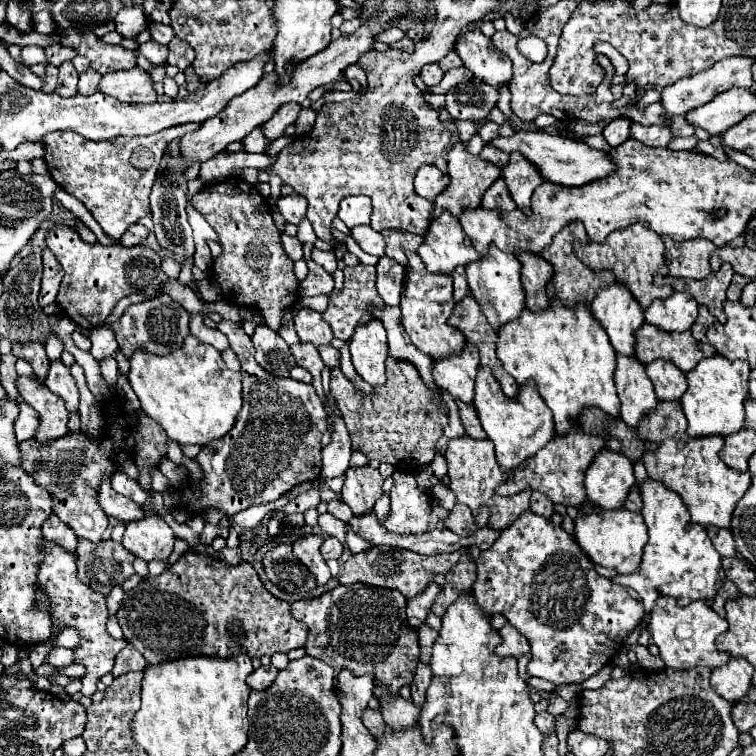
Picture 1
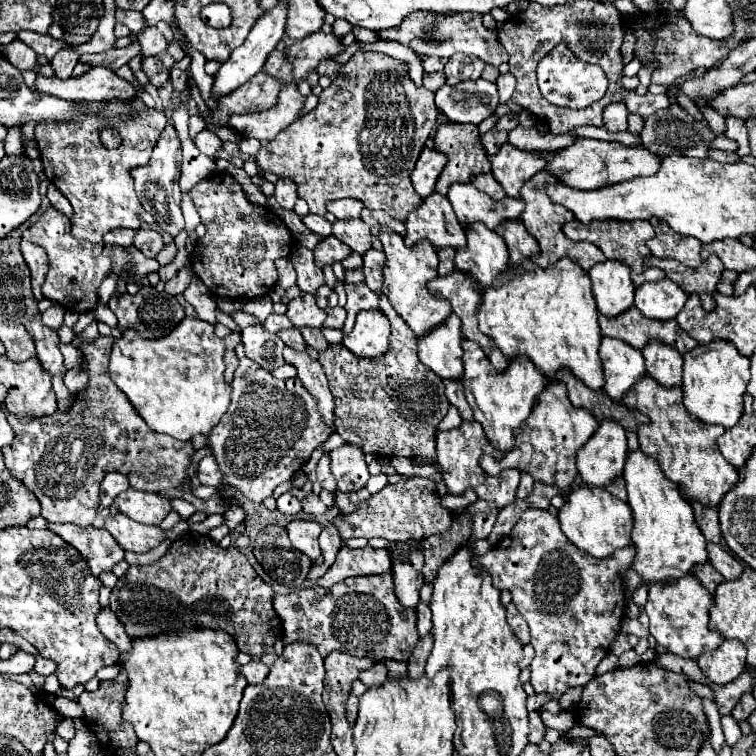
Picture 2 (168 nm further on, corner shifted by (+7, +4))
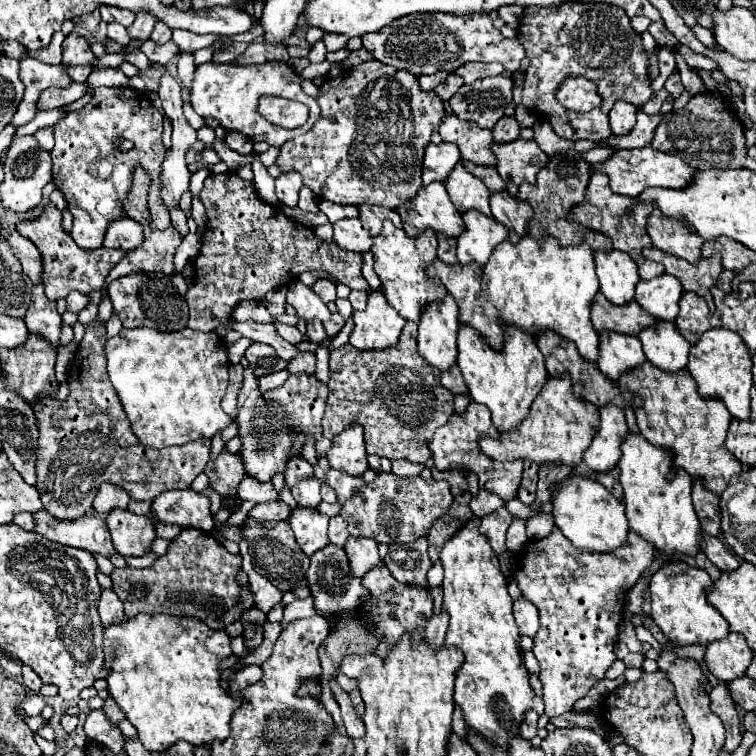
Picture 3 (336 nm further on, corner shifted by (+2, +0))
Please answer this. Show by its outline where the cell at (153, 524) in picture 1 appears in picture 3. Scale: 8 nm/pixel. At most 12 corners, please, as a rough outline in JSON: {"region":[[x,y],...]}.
{"region":[[112,509],[106,525],[122,557],[146,555],[156,539],[152,521]]}

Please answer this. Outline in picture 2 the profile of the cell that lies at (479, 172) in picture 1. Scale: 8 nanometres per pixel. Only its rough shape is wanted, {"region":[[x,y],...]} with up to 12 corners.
{"region":[[445,123],[435,149],[447,165],[435,193],[491,171],[477,125]]}

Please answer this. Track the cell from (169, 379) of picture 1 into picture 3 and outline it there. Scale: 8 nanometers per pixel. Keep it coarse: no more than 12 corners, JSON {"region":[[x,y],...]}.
{"region":[[122,329],[108,377],[142,445],[232,419],[214,333]]}

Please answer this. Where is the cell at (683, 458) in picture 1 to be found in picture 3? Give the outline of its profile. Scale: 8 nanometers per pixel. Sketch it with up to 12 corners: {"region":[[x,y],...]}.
{"region":[[646,361],[618,379],[642,399],[640,433],[722,495],[742,463],[732,419],[688,369]]}

